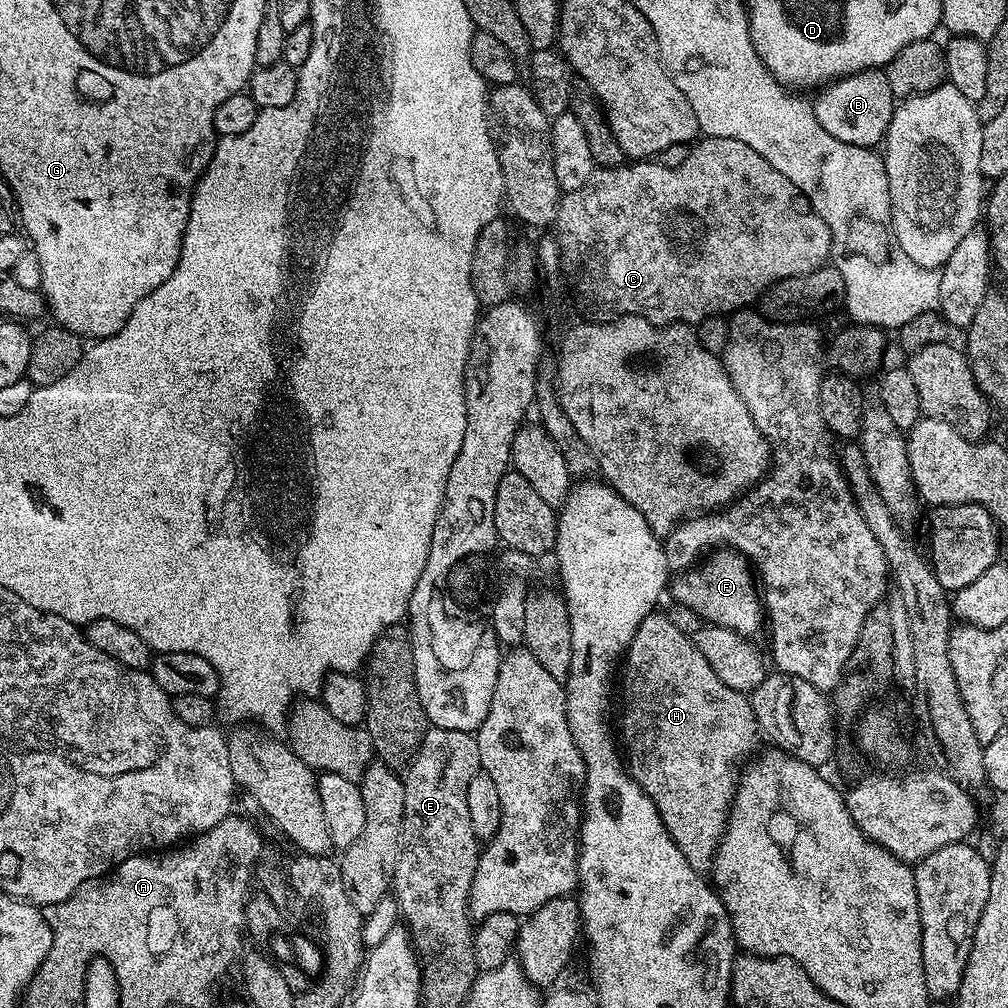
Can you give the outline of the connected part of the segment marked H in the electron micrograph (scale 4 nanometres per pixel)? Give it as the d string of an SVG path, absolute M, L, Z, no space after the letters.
M660 610L642 618L642 626L634 630L634 638L622 657L622 672L623 668L624 681L618 684L618 740L628 774L654 802L670 838L686 856L686 862L696 873L707 873L728 827L728 814L738 795L736 760L744 760L757 751L758 729L751 699L743 692L730 690L730 686L714 674L710 662L702 658L695 639L671 625L670 618Z

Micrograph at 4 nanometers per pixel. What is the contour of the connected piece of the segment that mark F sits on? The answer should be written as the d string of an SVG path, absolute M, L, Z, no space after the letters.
M731 550L713 551L703 563L683 573L677 580L680 581L676 584L675 603L690 606L690 610L700 615L701 621L729 628L745 638L755 637L759 628L761 631L766 616L754 583L753 569L743 556Z

